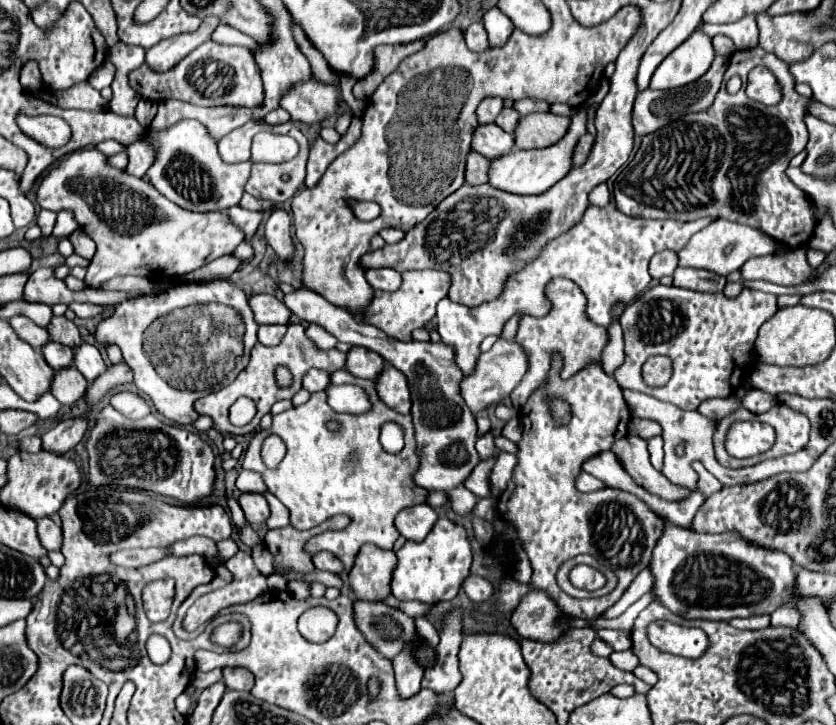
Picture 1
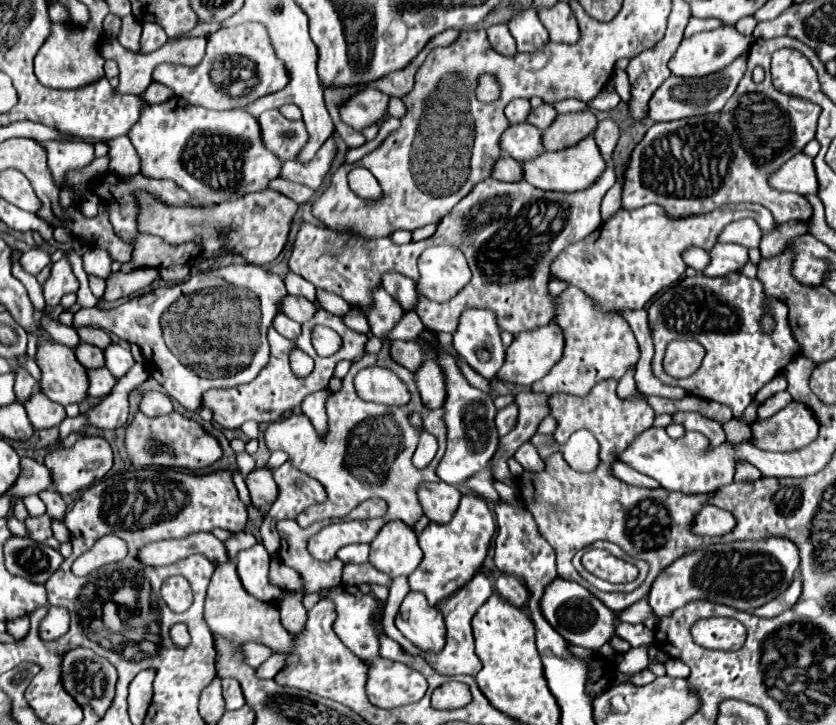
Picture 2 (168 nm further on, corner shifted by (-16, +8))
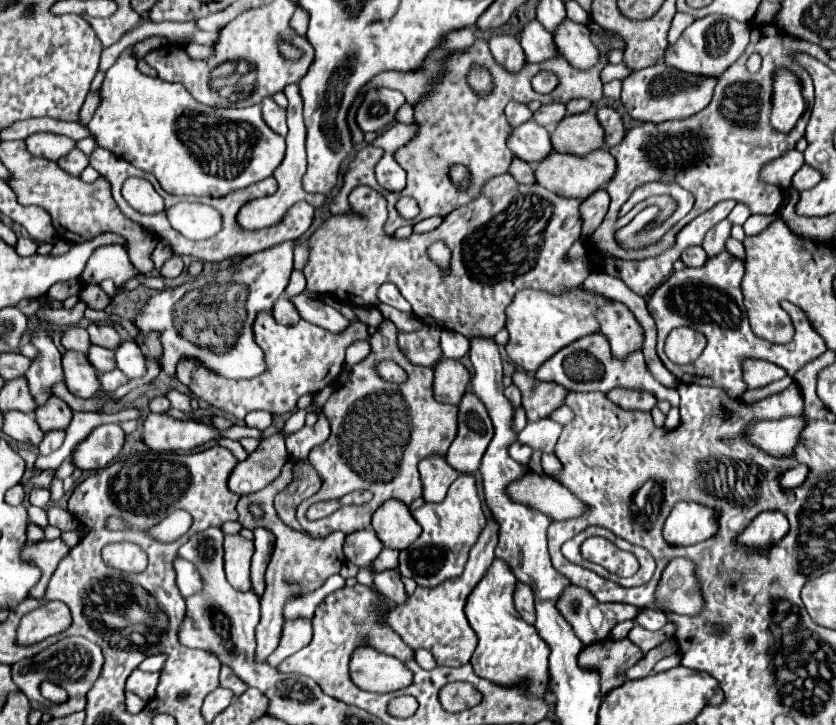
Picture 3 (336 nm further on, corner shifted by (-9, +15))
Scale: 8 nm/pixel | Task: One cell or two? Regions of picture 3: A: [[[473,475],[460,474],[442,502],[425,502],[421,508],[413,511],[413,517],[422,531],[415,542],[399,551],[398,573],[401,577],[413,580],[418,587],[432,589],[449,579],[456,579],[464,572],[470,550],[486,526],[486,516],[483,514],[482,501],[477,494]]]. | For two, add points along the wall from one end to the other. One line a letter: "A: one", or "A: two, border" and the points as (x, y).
A: one

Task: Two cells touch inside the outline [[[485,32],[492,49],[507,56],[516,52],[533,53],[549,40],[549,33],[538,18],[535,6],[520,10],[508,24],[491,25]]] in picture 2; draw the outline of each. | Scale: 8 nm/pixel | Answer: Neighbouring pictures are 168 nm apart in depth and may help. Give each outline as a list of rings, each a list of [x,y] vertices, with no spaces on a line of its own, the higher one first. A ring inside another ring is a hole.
[[[535,6],[520,10],[512,16],[507,26],[516,40],[517,52],[533,53],[549,40],[549,33],[538,18]]]
[[[507,24],[491,25],[487,27],[485,32],[492,49],[498,51],[501,55],[512,56],[516,54],[516,40],[510,35]]]

